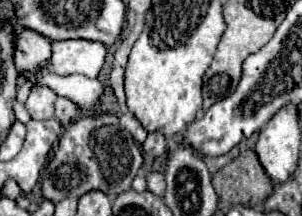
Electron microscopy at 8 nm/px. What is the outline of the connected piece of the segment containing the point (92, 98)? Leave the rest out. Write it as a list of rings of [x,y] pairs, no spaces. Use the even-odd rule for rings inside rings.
[[[43,72],[39,76],[39,82],[49,86],[51,90],[55,90],[57,96],[71,98],[77,106],[87,108],[87,110],[97,108],[99,96],[103,92],[99,80],[91,80],[91,78],[81,76],[81,74],[59,76],[59,74],[53,74],[53,72]]]

